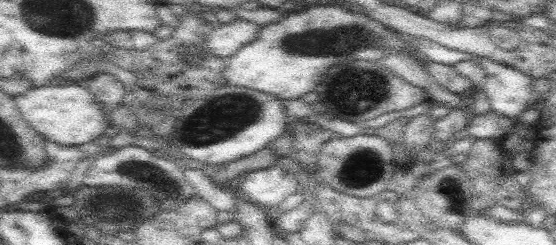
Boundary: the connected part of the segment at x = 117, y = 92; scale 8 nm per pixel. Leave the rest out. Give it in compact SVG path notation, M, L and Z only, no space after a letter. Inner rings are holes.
M102 72L87 81L86 86L104 105L110 123L112 110L123 102L127 94L124 85L113 74Z

